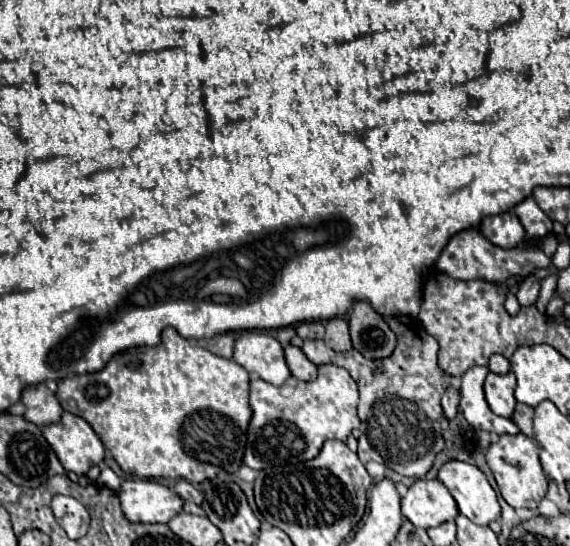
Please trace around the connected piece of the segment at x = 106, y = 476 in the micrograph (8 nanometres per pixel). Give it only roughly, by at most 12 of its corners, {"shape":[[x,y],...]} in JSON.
{"shape":[[101,466],[97,486],[117,492],[119,476],[111,468]]}

